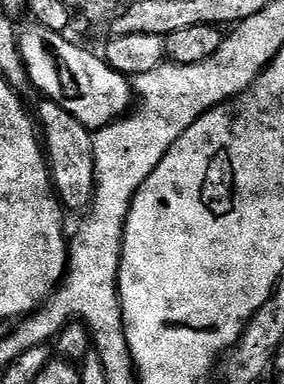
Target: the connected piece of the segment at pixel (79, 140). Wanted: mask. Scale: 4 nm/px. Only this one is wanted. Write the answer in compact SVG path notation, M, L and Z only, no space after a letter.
M45 98L38 115L38 127L42 132L42 146L48 156L52 184L57 196L69 212L88 213L96 197L96 170L94 169L93 132L78 117L70 117L62 105Z

